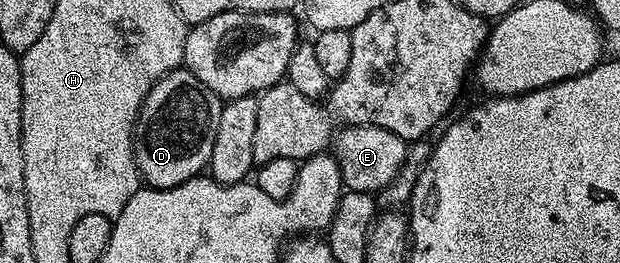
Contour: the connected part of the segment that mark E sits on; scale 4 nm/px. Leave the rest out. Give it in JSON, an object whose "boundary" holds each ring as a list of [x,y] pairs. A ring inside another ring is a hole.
{"boundary":[[[344,125],[341,130],[341,133],[339,130],[335,134],[330,149],[340,168],[340,180],[343,188],[345,190],[354,189],[373,195],[379,194],[379,189],[386,188],[399,175],[409,146],[398,135],[394,135],[394,131],[386,131],[382,127],[374,127],[373,125]]]}

